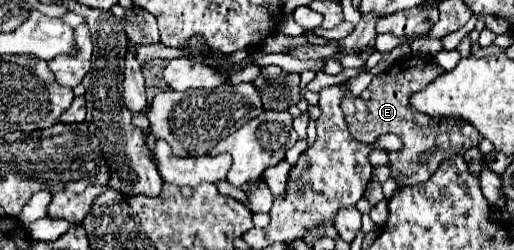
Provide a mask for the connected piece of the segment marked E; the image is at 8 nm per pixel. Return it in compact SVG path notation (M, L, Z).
M411 55L403 61L397 61L389 71L373 77L373 81L369 83L369 101L353 95L347 83L343 83L345 97L341 101L341 109L345 113L349 133L357 141L371 143L381 133L397 133L403 139L403 149L391 153L391 171L399 185L413 187L425 183L437 171L441 161L453 155L463 155L467 149L477 147L481 141L479 131L475 131L475 127L471 127L463 119L433 119L409 107L409 95L415 91L415 87L427 87L441 73L443 69L433 59Z

